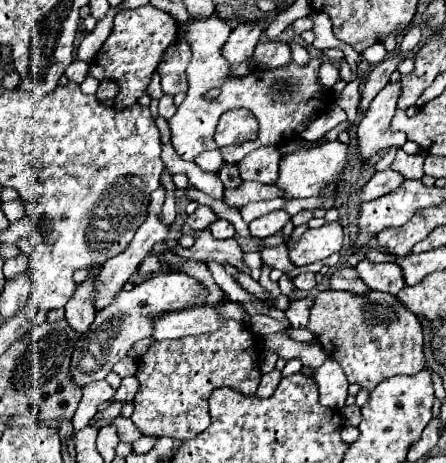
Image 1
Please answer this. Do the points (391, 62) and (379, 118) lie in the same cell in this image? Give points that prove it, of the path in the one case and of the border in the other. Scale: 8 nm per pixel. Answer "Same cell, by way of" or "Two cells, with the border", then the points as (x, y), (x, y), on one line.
Two cells, with the border (364, 116), (372, 99), (389, 83)

